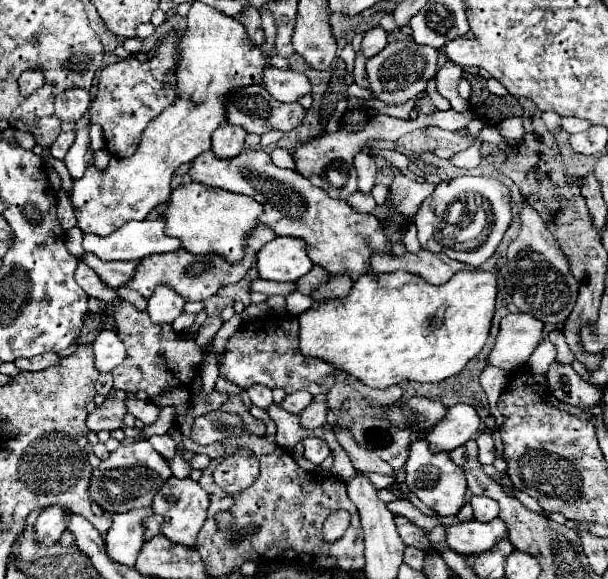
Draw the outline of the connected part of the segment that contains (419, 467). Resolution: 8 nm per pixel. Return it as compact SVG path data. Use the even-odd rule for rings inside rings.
M418 439L410 443L410 457L406 461L406 485L408 489L438 515L456 515L464 505L466 493L466 477L464 471L450 459L448 451L434 453L426 439Z

